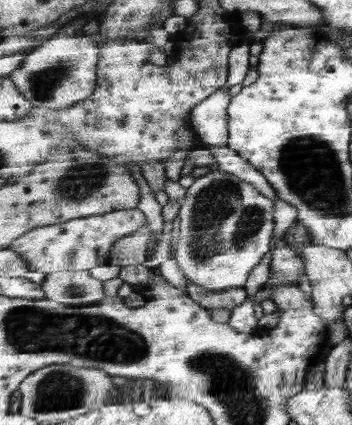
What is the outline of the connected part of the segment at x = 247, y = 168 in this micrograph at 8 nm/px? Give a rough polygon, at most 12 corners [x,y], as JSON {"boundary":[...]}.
{"boundary":[[231,147],[208,148],[218,169],[278,199],[274,186]]}

